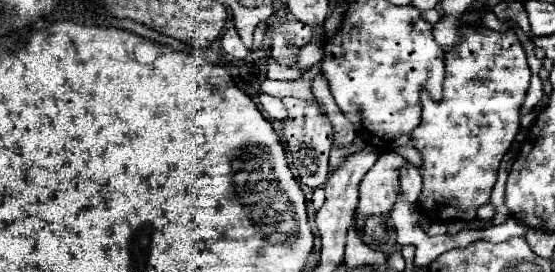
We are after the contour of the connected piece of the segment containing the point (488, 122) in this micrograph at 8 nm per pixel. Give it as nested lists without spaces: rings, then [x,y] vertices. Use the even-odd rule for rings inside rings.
[[[463,26],[463,40],[461,44],[457,44],[445,58],[445,82],[443,82],[443,100],[441,102],[433,102],[427,94],[421,96],[423,100],[423,122],[421,126],[411,132],[411,140],[413,140],[413,146],[419,150],[423,162],[421,162],[421,176],[423,176],[423,190],[419,194],[419,212],[425,220],[429,222],[453,222],[453,220],[463,220],[463,222],[471,222],[477,218],[477,208],[487,204],[489,198],[491,198],[491,190],[497,182],[497,170],[499,170],[499,164],[503,160],[503,156],[507,154],[507,150],[511,148],[513,140],[515,140],[515,134],[517,130],[521,128],[521,106],[523,106],[523,98],[525,98],[525,92],[529,88],[529,78],[531,78],[531,70],[527,66],[527,56],[525,56],[525,48],[523,44],[519,42],[517,34],[513,30],[509,32],[495,32],[495,30],[487,30],[487,28],[469,28],[469,26]]]

